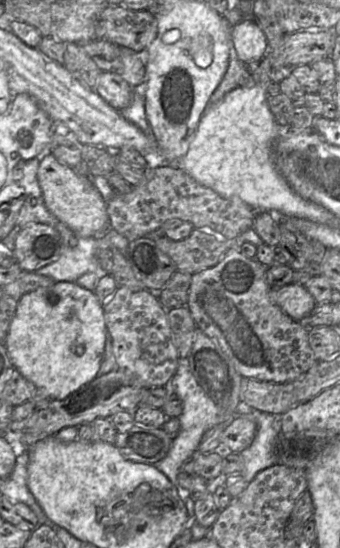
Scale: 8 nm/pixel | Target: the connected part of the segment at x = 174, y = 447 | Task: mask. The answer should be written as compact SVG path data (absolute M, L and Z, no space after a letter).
M178 356L178 368L172 379L169 381L169 389L173 391L182 401L183 410L178 417L180 420L180 431L172 440L171 447L167 455L159 462L153 464L160 470L170 482L176 487L178 494L183 501L188 497L189 490L183 489L177 481L180 468L184 462L191 459L194 452L197 451L203 434L212 427L227 422L226 413L205 393L201 386L195 380L187 358L182 359Z

